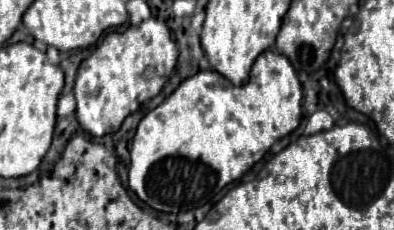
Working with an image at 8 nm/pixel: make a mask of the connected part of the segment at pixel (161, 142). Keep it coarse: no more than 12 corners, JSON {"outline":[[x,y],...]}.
{"outline":[[262,52],[200,70],[138,124],[128,184],[194,210],[298,128],[302,86]]}

